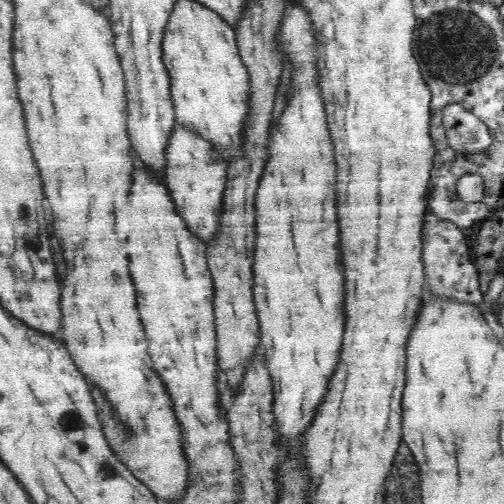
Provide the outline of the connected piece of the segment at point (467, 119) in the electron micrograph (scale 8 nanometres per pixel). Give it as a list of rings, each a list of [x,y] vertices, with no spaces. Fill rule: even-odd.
[[[460,103],[441,110],[441,119],[451,149],[458,154],[482,154],[493,144],[490,129],[472,111]]]

